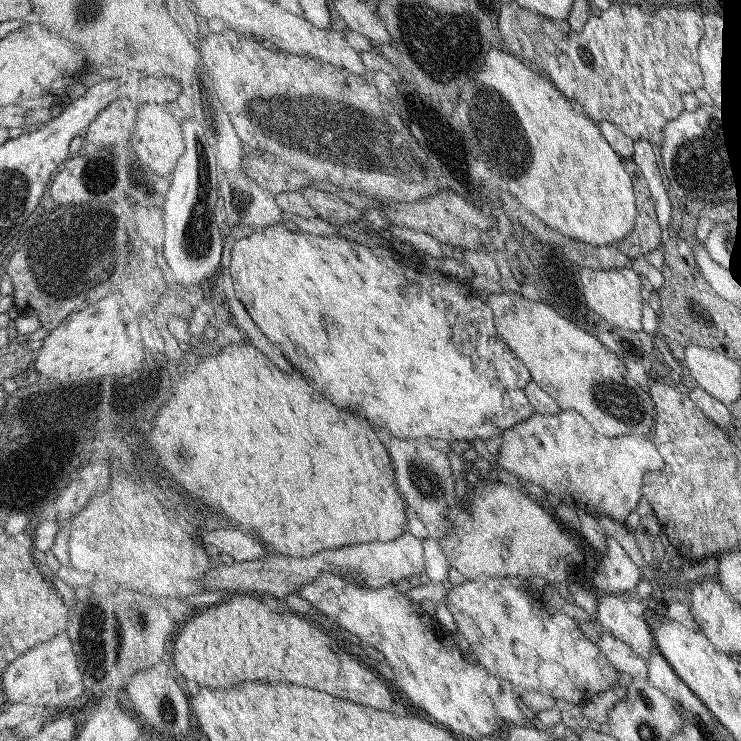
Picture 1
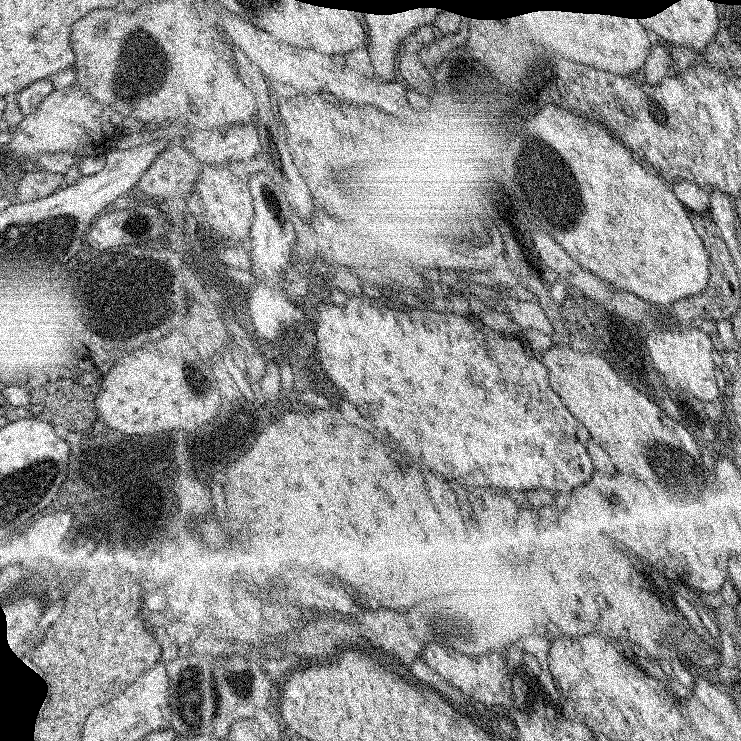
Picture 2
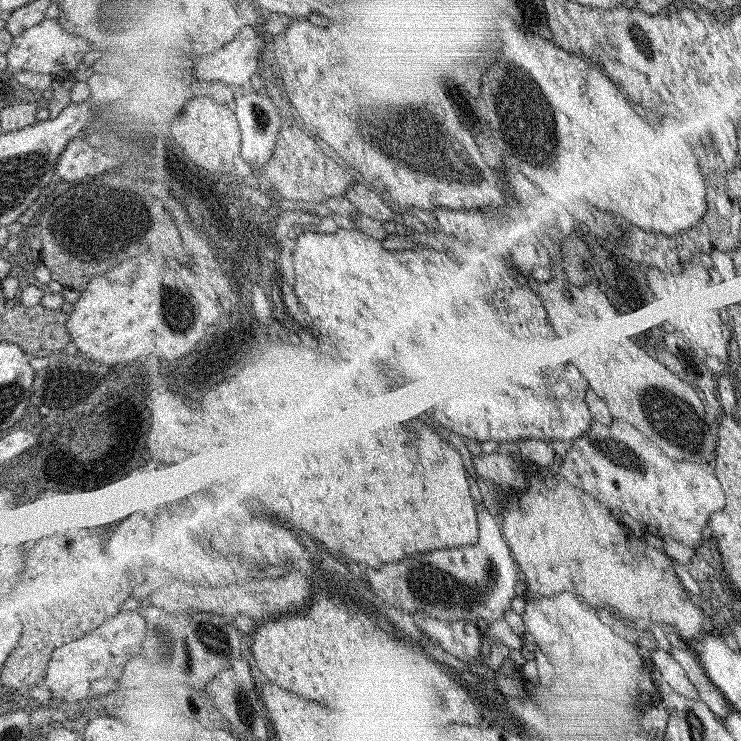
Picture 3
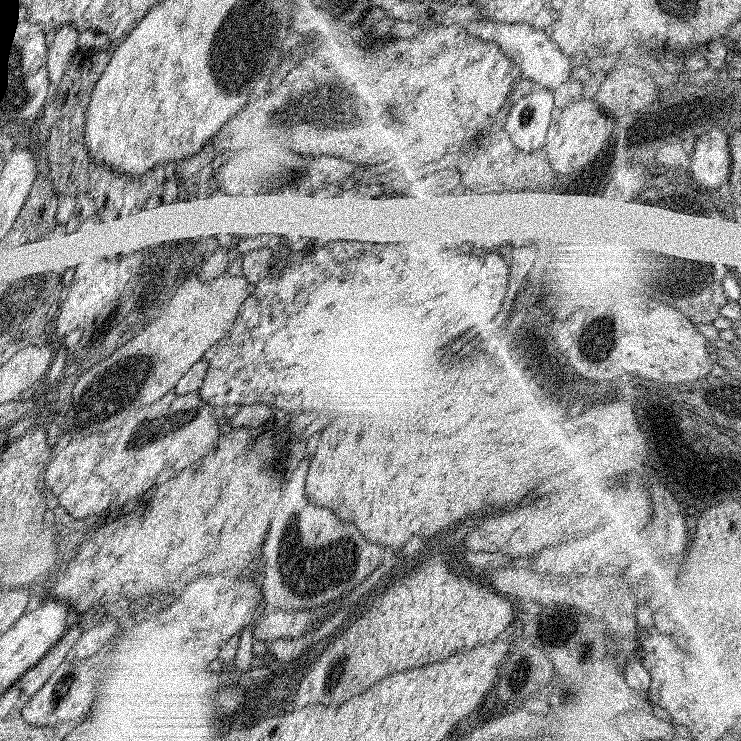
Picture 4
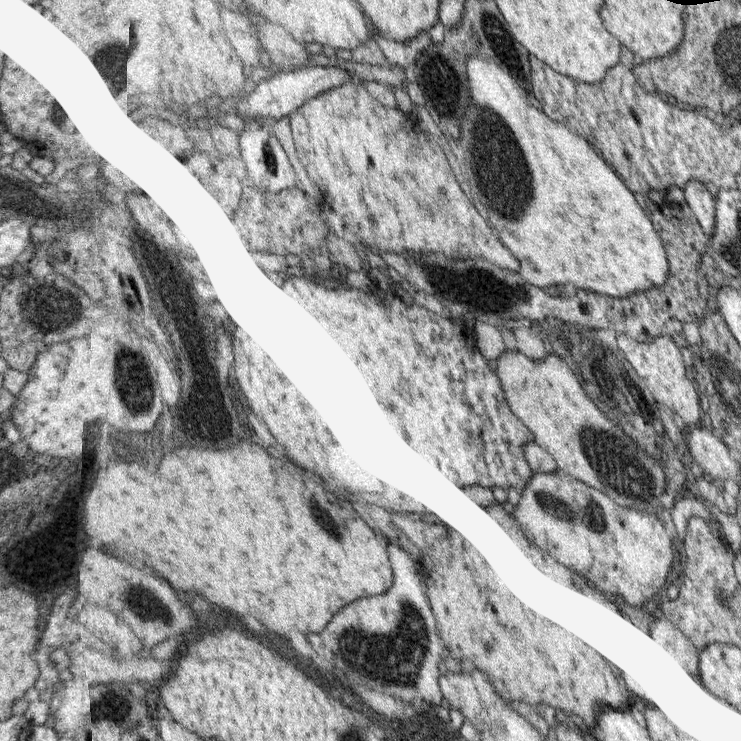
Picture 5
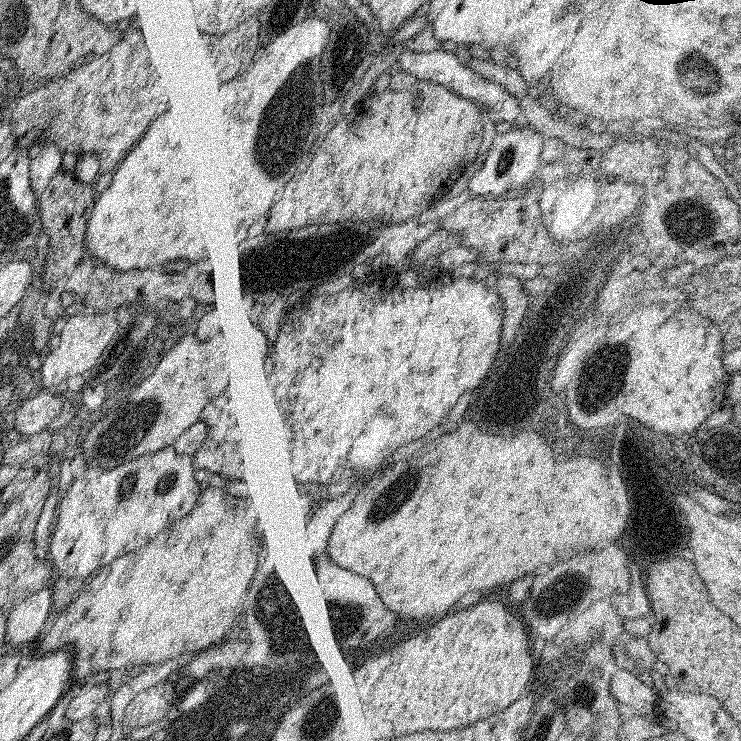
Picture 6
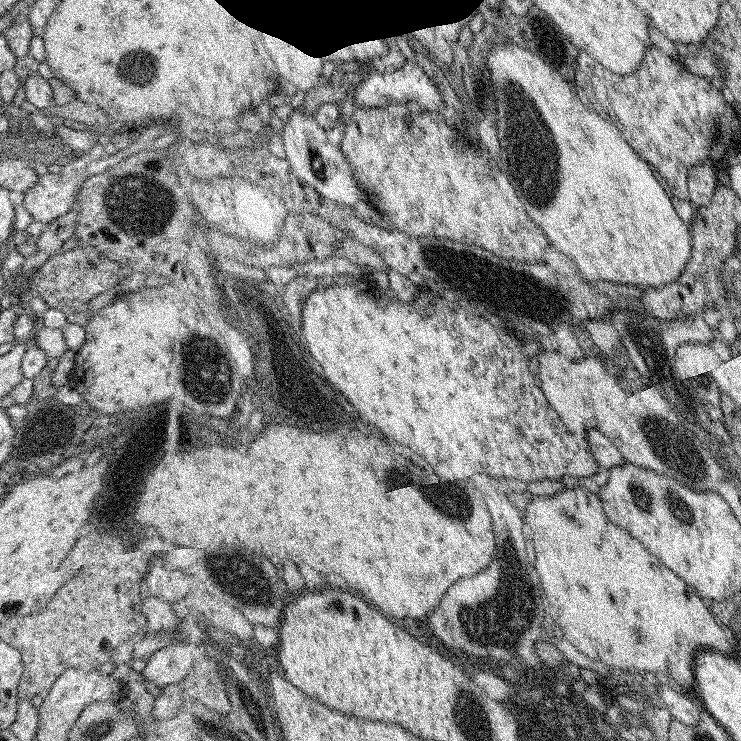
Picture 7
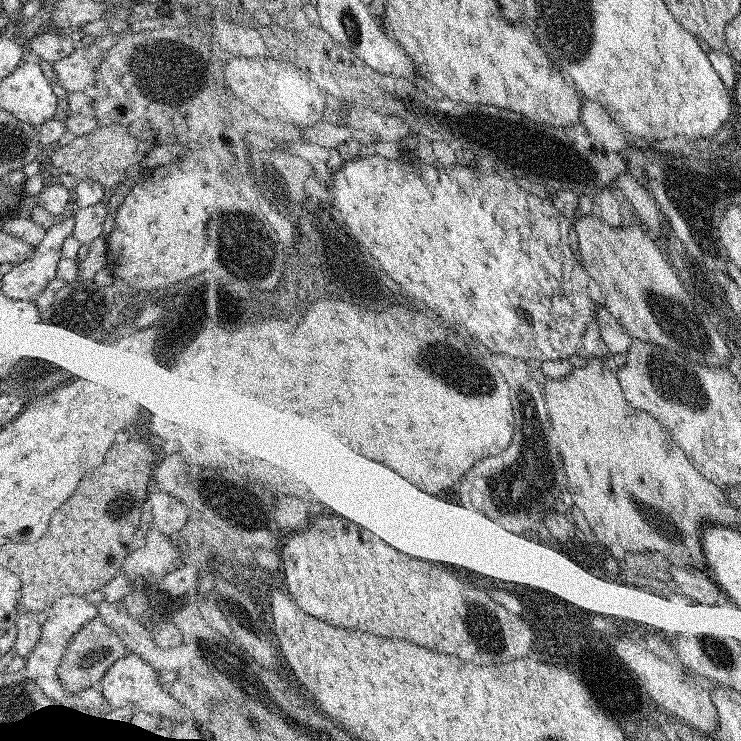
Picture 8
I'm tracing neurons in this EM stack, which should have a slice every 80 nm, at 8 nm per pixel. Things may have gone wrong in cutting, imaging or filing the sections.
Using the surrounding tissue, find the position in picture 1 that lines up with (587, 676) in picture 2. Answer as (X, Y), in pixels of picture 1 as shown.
(496, 626)

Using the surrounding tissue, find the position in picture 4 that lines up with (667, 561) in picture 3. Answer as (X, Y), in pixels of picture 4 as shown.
(102, 537)

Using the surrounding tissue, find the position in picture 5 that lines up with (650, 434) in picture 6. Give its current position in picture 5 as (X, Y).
(72, 459)

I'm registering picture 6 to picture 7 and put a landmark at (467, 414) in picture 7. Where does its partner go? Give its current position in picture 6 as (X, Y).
(338, 407)

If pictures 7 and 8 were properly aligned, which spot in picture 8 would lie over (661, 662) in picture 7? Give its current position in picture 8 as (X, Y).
(675, 542)

